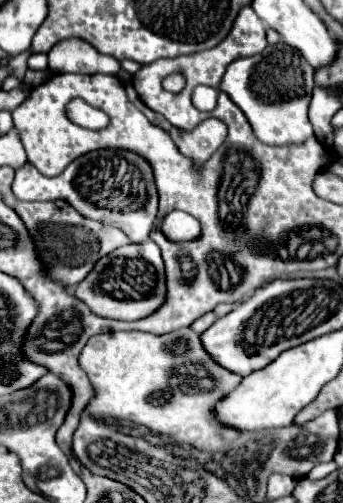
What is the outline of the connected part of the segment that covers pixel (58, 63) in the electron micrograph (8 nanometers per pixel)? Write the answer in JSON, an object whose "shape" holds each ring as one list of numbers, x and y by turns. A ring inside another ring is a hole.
{"shape":[[66,38,62,40,62,44,54,44,52,50,48,52,48,60,50,60,50,68,54,72,80,72,80,74,110,74,117,75,120,70,120,62,116,58,110,58,106,54,100,54,96,48,92,48,92,44,80,38]]}

